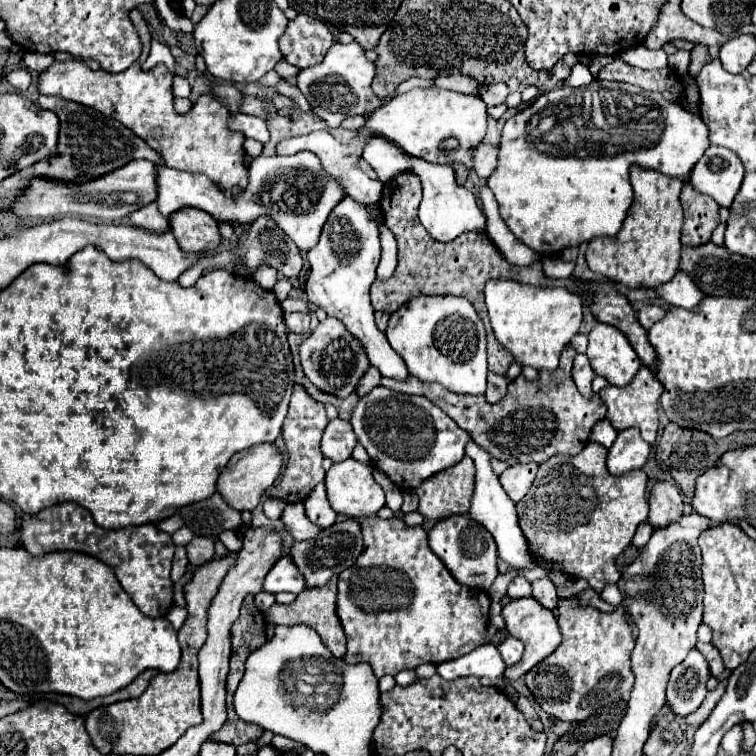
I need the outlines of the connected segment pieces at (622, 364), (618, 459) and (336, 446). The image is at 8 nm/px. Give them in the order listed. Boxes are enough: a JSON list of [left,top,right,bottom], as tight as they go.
[[587,323,641,387],[607,429,649,475],[321,419,357,463]]

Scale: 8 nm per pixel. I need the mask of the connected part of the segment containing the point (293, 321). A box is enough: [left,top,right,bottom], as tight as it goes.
[285,313,309,331]

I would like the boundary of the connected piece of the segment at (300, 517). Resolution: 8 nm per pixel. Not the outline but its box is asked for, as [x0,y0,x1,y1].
[281,503,321,541]

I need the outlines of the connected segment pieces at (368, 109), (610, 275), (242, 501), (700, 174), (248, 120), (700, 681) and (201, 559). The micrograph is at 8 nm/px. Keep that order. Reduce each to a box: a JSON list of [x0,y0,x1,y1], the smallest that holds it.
[[297,41,383,129],[585,167,683,289],[217,443,283,511],[689,145,745,207],[227,111,269,143],[667,649,709,717],[187,537,215,567]]

